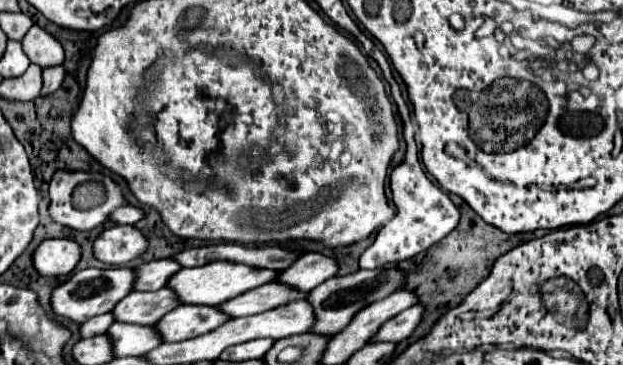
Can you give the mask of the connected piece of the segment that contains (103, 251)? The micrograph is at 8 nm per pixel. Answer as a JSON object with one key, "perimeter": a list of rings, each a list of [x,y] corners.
{"perimeter":[[[116,225],[104,229],[94,241],[96,259],[108,265],[126,265],[148,251],[150,239],[134,225]]]}

